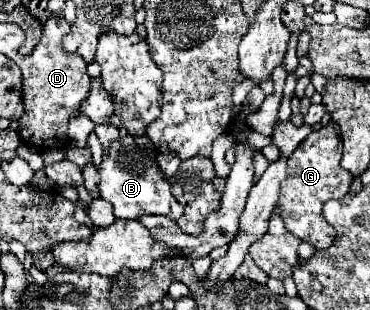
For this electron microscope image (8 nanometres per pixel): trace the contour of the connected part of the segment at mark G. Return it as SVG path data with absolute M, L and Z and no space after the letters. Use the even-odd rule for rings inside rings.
M332 122L316 132L312 132L288 158L288 178L282 182L280 190L280 216L286 230L314 248L328 248L334 240L334 230L322 214L322 206L332 198L344 198L350 192L354 176L340 166L342 160L342 138L338 126Z

